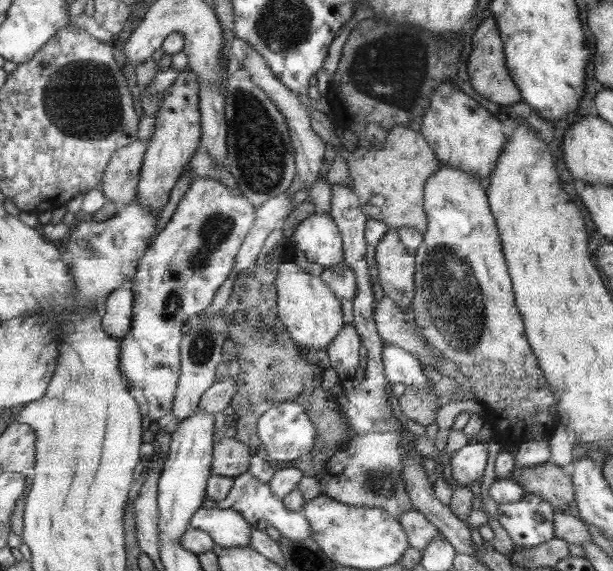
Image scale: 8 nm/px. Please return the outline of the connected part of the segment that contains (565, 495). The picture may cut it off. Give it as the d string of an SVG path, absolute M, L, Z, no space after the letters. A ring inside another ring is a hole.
M550 462L531 467L514 467L510 480L520 486L528 495L543 497L555 511L563 512L564 509L568 509L568 505L574 500L574 486L571 482L571 476L565 474L559 465L553 465Z

